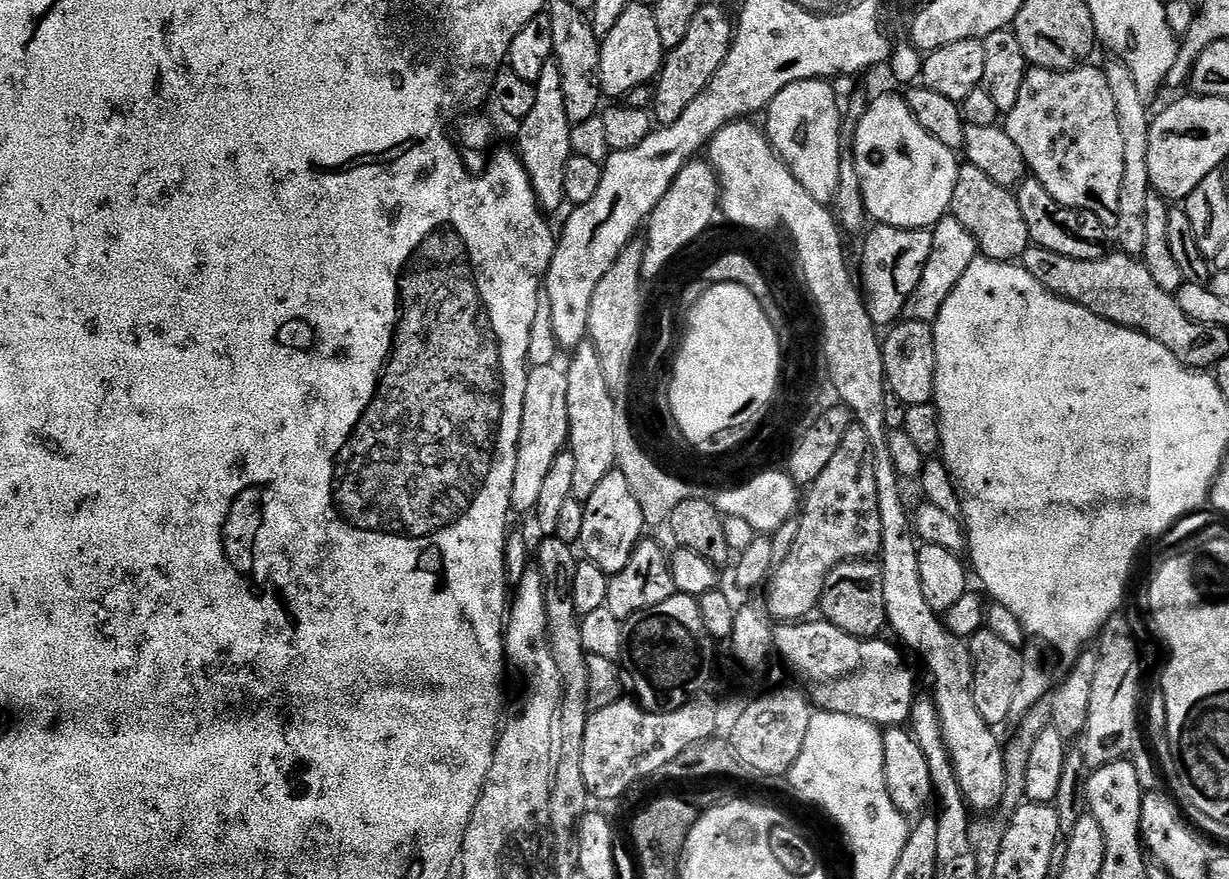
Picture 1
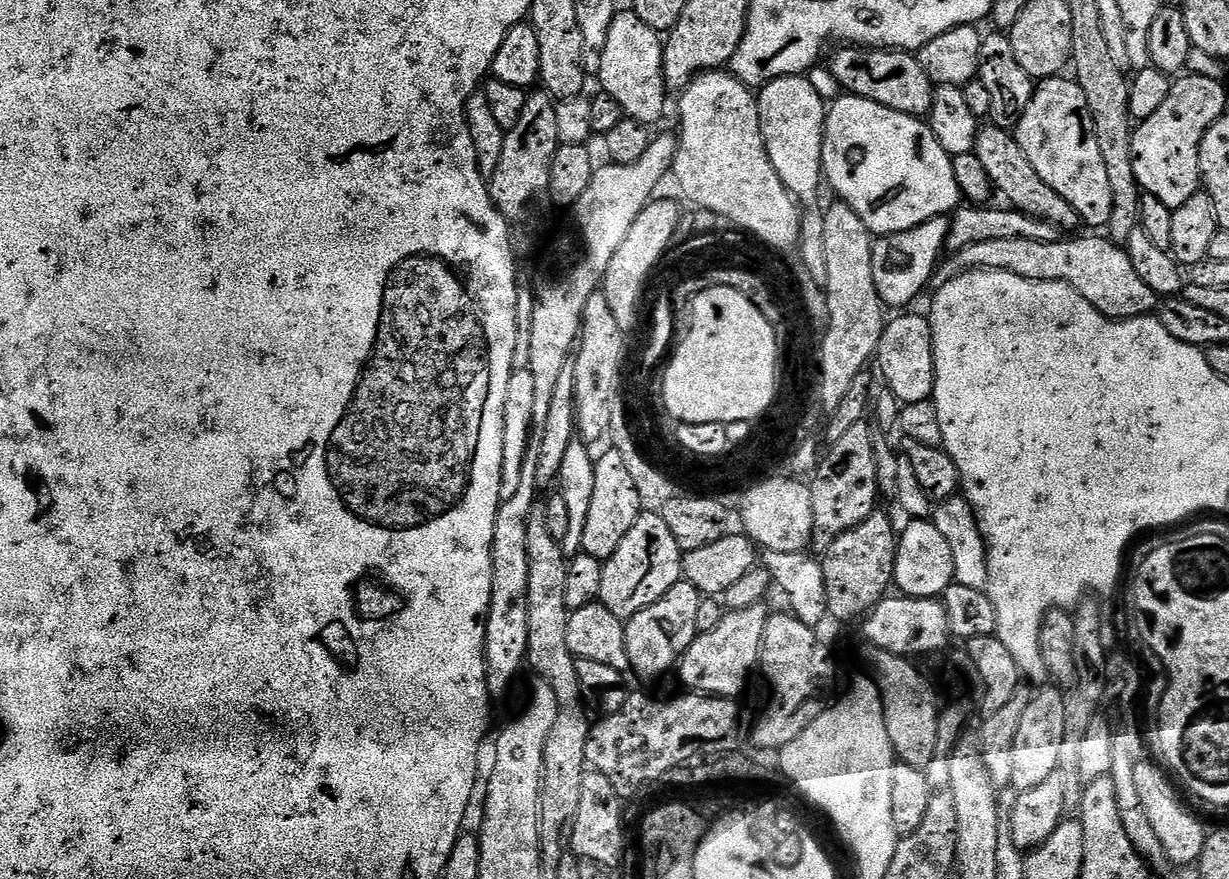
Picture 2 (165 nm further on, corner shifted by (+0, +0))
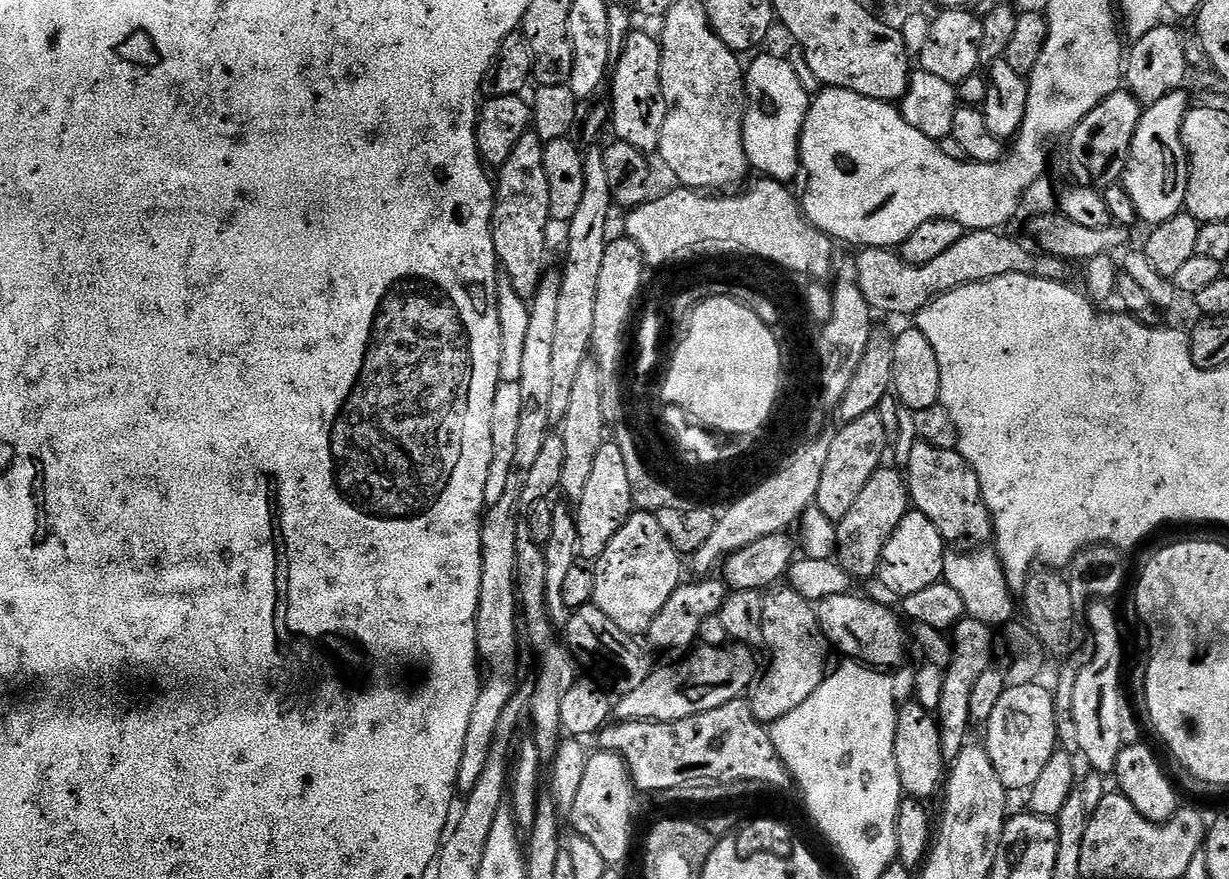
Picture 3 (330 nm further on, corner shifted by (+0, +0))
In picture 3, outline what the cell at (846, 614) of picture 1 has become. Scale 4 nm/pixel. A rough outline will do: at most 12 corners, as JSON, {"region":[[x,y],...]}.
{"region":[[881,466],[836,524],[849,577],[880,570],[910,511],[903,471]]}

